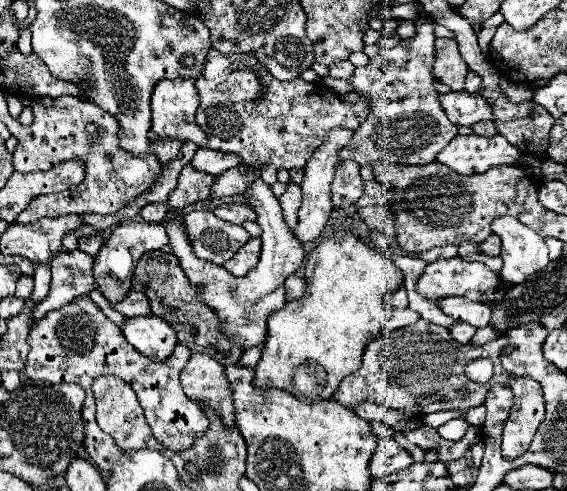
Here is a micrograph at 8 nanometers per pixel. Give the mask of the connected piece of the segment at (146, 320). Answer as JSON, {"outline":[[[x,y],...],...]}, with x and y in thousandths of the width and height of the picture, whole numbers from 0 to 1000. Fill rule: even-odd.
{"outline":[[[270,640],[220,648],[213,676],[228,701],[270,733],[291,733],[312,701],[312,680],[305,668]]]}

